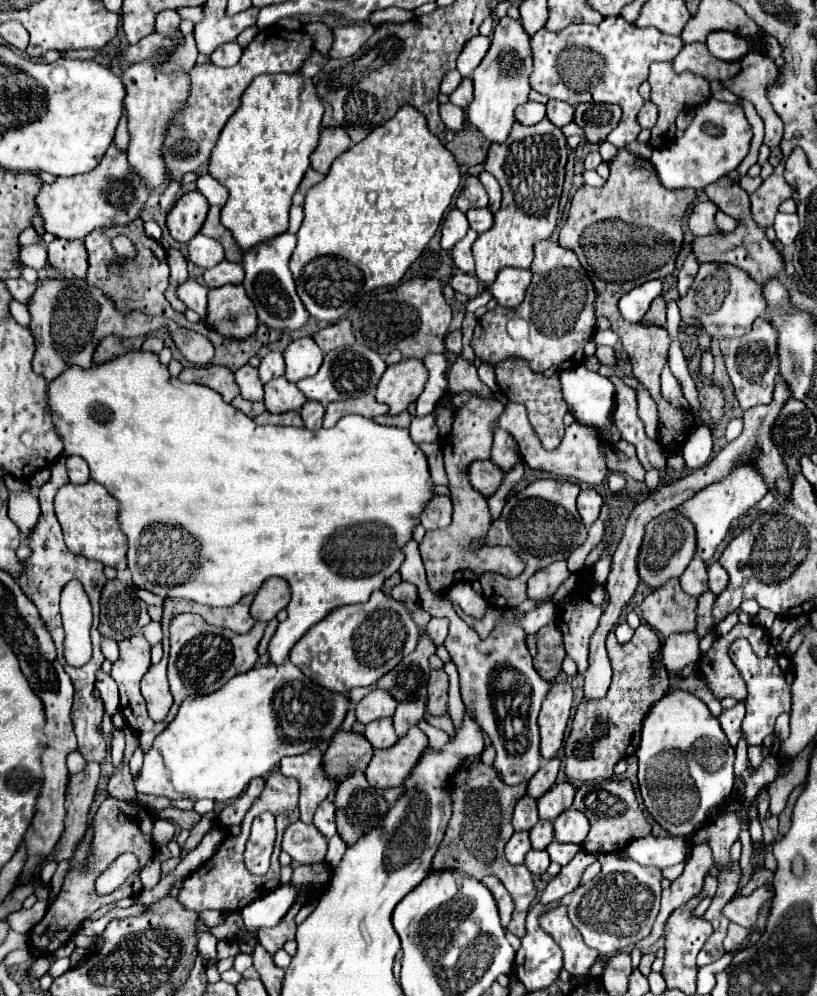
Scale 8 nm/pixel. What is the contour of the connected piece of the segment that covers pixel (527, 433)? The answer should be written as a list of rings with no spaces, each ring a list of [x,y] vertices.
[[[508,402],[506,404],[506,408],[504,408],[504,412],[502,412],[500,420],[498,420],[498,426],[502,430],[510,432],[516,438],[516,442],[520,446],[522,460],[532,470],[544,470],[544,472],[554,474],[556,478],[580,480],[580,482],[586,482],[590,486],[598,486],[598,484],[604,482],[604,478],[606,478],[606,462],[604,462],[604,454],[600,450],[600,440],[596,436],[596,428],[588,428],[588,426],[582,426],[582,424],[574,422],[572,426],[566,428],[566,436],[562,438],[560,446],[554,448],[554,450],[546,450],[540,444],[540,438],[536,436],[532,426],[530,426],[530,420],[528,420],[524,404],[516,404],[516,402]]]

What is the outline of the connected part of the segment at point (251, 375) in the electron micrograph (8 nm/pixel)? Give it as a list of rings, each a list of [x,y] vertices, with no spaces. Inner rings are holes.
[[[250,364],[242,366],[240,370],[234,372],[234,376],[236,376],[236,382],[238,382],[240,390],[242,390],[242,398],[252,400],[252,402],[262,400],[262,396],[264,396],[262,380],[258,378],[258,370],[254,366],[250,366]]]

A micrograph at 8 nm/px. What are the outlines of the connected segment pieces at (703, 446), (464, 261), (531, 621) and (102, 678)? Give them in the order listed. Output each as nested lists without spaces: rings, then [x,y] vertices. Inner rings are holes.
[[[696,426],[682,448],[682,456],[690,470],[702,468],[712,456],[712,434],[708,426]]]
[[[468,230],[468,234],[452,248],[452,258],[454,264],[460,268],[464,274],[474,274],[474,256],[472,256],[472,244],[476,240],[476,232]]]
[[[548,602],[548,604],[538,606],[536,610],[528,612],[528,616],[524,618],[524,622],[522,622],[524,632],[526,632],[526,634],[536,634],[544,624],[548,624],[550,620],[554,620],[554,616],[556,616],[554,602]]]
[[[104,670],[96,672],[96,690],[100,692],[106,714],[112,718],[118,712],[118,686]]]

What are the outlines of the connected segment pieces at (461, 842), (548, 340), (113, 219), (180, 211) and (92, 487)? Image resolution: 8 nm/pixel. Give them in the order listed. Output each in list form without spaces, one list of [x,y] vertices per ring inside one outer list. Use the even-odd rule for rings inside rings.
[[[480,764],[474,772],[458,772],[452,778],[450,792],[454,800],[454,814],[450,818],[444,840],[434,856],[432,868],[434,870],[462,870],[476,880],[488,874],[498,876],[514,900],[512,920],[506,926],[506,930],[522,938],[526,932],[526,914],[530,910],[530,904],[536,898],[536,886],[532,882],[528,868],[512,866],[504,858],[504,844],[514,832],[510,818],[512,818],[516,802],[526,794],[526,784],[522,782],[518,786],[508,786],[498,778],[494,768]]]
[[[540,240],[534,248],[532,284],[524,302],[514,310],[486,312],[472,336],[474,352],[486,364],[498,364],[508,358],[522,358],[532,372],[548,368],[568,370],[584,360],[584,346],[596,332],[596,292],[572,250],[562,248],[556,240]]]
[[[112,144],[104,154],[104,160],[100,160],[92,172],[76,174],[70,178],[58,176],[54,184],[44,184],[36,196],[36,204],[46,220],[46,230],[50,234],[66,240],[82,240],[94,228],[130,224],[132,220],[140,218],[140,212],[148,200],[148,192],[150,190],[144,180],[128,172],[128,152],[120,152],[120,148]]]
[[[198,190],[186,192],[178,198],[174,208],[168,214],[168,232],[176,242],[190,242],[202,228],[206,214],[208,214],[208,202]]]
[[[88,480],[82,486],[64,484],[56,494],[54,506],[58,522],[64,530],[64,542],[72,554],[98,560],[116,570],[126,570],[126,536],[120,532],[116,522],[118,502],[104,488],[100,488],[100,484],[94,480]]]

